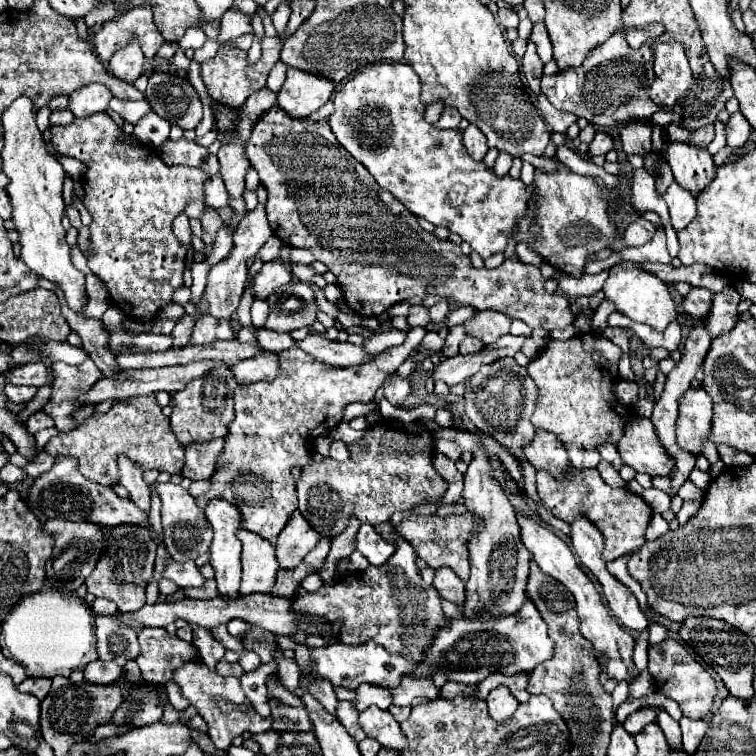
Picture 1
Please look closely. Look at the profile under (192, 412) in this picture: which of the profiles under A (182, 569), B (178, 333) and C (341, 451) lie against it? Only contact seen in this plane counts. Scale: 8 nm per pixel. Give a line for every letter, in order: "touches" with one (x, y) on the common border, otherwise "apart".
A: apart
B: apart
C: apart

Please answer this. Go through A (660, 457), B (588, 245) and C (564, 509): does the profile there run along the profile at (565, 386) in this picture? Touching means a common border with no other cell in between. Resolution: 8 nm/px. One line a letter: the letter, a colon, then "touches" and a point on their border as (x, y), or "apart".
A: touches (624, 431)
B: apart
C: touches (585, 468)

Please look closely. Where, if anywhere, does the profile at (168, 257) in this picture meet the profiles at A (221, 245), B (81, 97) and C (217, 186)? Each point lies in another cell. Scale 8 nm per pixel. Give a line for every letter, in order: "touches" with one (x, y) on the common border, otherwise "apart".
A: apart
B: touches (90, 115)
C: touches (204, 188)

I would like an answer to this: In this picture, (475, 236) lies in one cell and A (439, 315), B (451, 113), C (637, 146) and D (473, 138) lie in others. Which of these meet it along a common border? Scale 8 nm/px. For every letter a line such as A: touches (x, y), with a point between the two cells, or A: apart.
A: apart
B: touches (445, 128)
C: apart
D: touches (467, 150)

